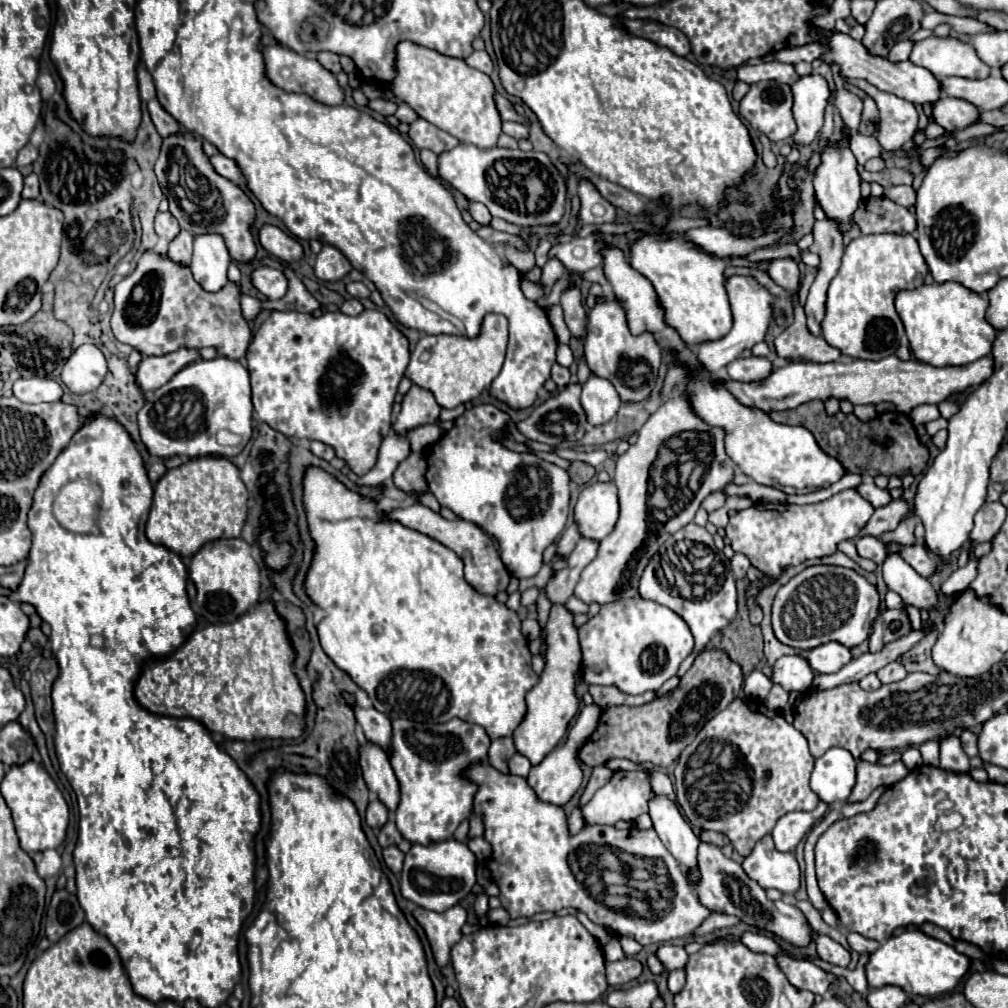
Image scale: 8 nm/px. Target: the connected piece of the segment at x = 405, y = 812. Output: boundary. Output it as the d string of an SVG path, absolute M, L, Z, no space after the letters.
M406 718L392 720L390 764L400 782L396 826L412 844L430 844L452 838L458 824L472 816L478 786L466 778L470 766L488 762L492 740L478 724L454 718L444 724L418 724Z

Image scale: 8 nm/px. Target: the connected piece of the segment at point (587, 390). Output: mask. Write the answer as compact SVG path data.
M592 374L582 386L582 408L588 416L588 422L594 426L610 422L616 416L620 402L622 400L616 388L606 378Z

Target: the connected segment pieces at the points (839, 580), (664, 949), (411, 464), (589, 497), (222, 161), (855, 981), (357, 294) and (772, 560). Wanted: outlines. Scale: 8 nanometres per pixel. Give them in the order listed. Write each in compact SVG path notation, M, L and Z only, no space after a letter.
M810 566L778 590L772 606L772 628L782 644L798 650L810 650L826 642L840 642L846 648L854 648L870 636L870 626L878 614L878 604L880 596L876 588L858 572L842 566Z
M660 944L656 956L668 970L684 968L686 962L688 962L688 954L684 952L684 948L682 946L674 946L674 944Z
M410 454L394 472L394 484L404 490L406 494L410 490L418 492L418 498L424 506L432 508L434 512L440 510L440 504L436 502L436 498L432 494L426 492L426 480L424 480L424 472L426 472L426 458L424 454Z
M612 480L586 486L580 492L580 498L574 508L574 518L582 536L594 540L602 540L614 530L618 514L620 504L616 484Z
M218 154L218 156L210 156L210 162L212 162L214 170L216 170L220 176L228 178L230 182L234 182L234 184L240 186L240 188L246 188L246 182L244 182L244 178L242 178L242 174L240 174L240 170L238 170L238 166L236 166L234 160Z
M868 953L862 954L856 968L854 970L846 970L846 968L840 968L840 966L832 966L830 962L824 962L824 960L820 960L820 958L810 958L810 956L806 956L806 958L812 960L816 966L820 966L824 972L845 978L850 986L852 986L856 992L860 992L860 994L866 994L866 992L868 992L868 982L866 982L864 966L869 957L870 954Z
M348 282L348 284L346 284L346 290L348 290L348 294L354 296L354 298L368 298L368 296L370 296L370 290L368 290L362 282Z
M842 490L818 504L756 504L730 518L728 538L734 552L742 552L766 576L778 576L786 566L798 566L810 558L822 558L836 552L836 544L850 540L872 516L874 506L856 490Z

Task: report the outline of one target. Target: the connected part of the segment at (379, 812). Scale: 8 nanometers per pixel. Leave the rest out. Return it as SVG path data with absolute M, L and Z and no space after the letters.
M374 798L374 800L370 802L368 810L366 810L366 822L368 822L368 826L370 826L370 828L382 828L382 826L386 824L388 816L390 816L388 808L386 808L380 800Z

